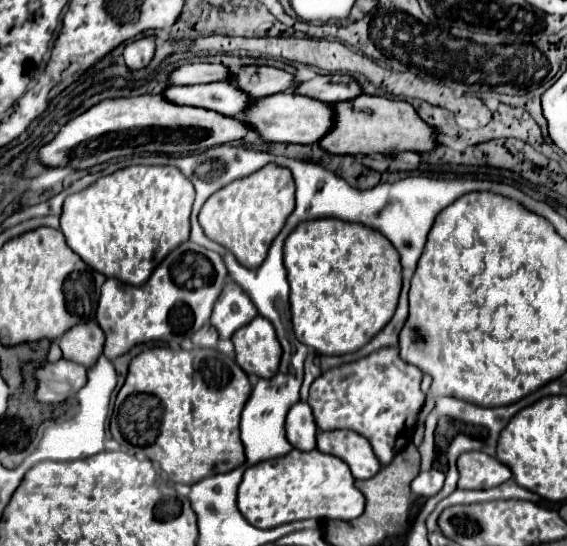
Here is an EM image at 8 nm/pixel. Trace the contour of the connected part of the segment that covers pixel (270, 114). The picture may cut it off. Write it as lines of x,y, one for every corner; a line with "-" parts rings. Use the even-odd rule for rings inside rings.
278,93
276,97
264,97
260,99
260,105
256,105
256,109
250,109
246,113
246,121
258,131
264,141
302,145
318,143
320,137
330,133
334,127
334,117
336,113
332,103
324,103
298,93

